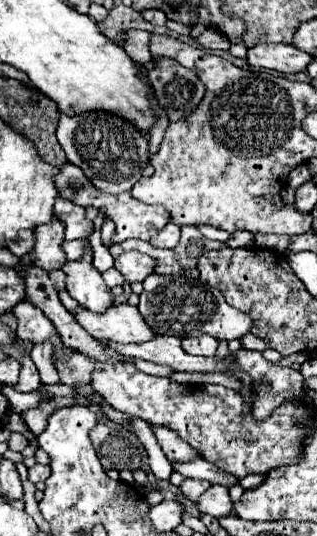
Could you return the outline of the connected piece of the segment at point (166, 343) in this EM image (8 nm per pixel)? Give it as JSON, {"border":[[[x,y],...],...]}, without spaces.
{"border":[[[155,335],[151,341],[145,343],[115,343],[115,341],[107,341],[103,339],[101,343],[109,345],[111,349],[119,351],[125,357],[135,357],[135,359],[145,359],[145,361],[153,361],[159,365],[169,365],[177,371],[227,371],[227,365],[231,363],[229,359],[217,361],[215,357],[195,357],[195,355],[187,355],[181,349],[181,341],[177,337],[167,337],[167,335]]]}

